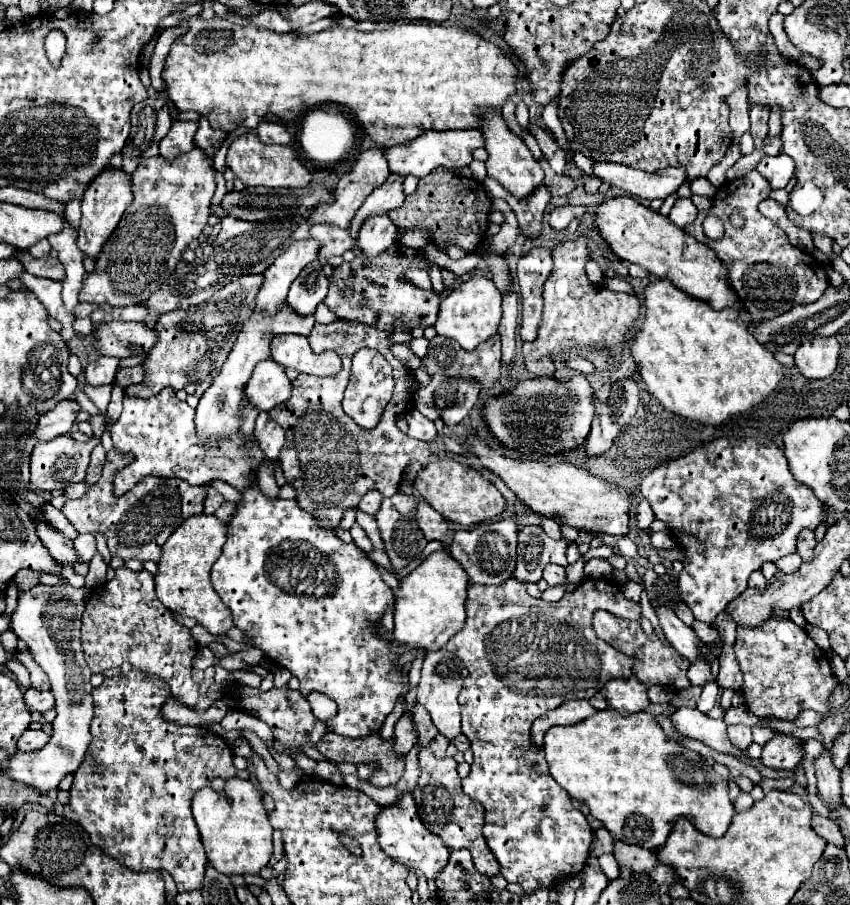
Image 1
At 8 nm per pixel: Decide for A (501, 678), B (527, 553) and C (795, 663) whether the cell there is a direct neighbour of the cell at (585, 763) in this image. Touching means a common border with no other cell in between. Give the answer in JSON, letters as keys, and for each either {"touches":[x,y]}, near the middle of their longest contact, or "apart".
{"A":{"touches":[555,780]},"B":"apart","C":"apart"}

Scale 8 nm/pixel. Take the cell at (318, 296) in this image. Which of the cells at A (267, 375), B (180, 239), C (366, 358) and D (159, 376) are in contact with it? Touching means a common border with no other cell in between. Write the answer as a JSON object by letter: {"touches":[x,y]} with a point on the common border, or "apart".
{"A":"apart","B":"apart","C":"apart","D":"apart"}

